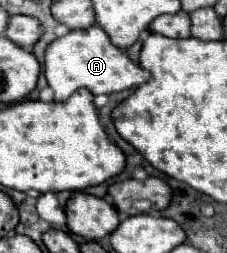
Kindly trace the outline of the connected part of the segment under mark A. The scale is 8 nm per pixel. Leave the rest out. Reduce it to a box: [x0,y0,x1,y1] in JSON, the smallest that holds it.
[44,25,150,101]

